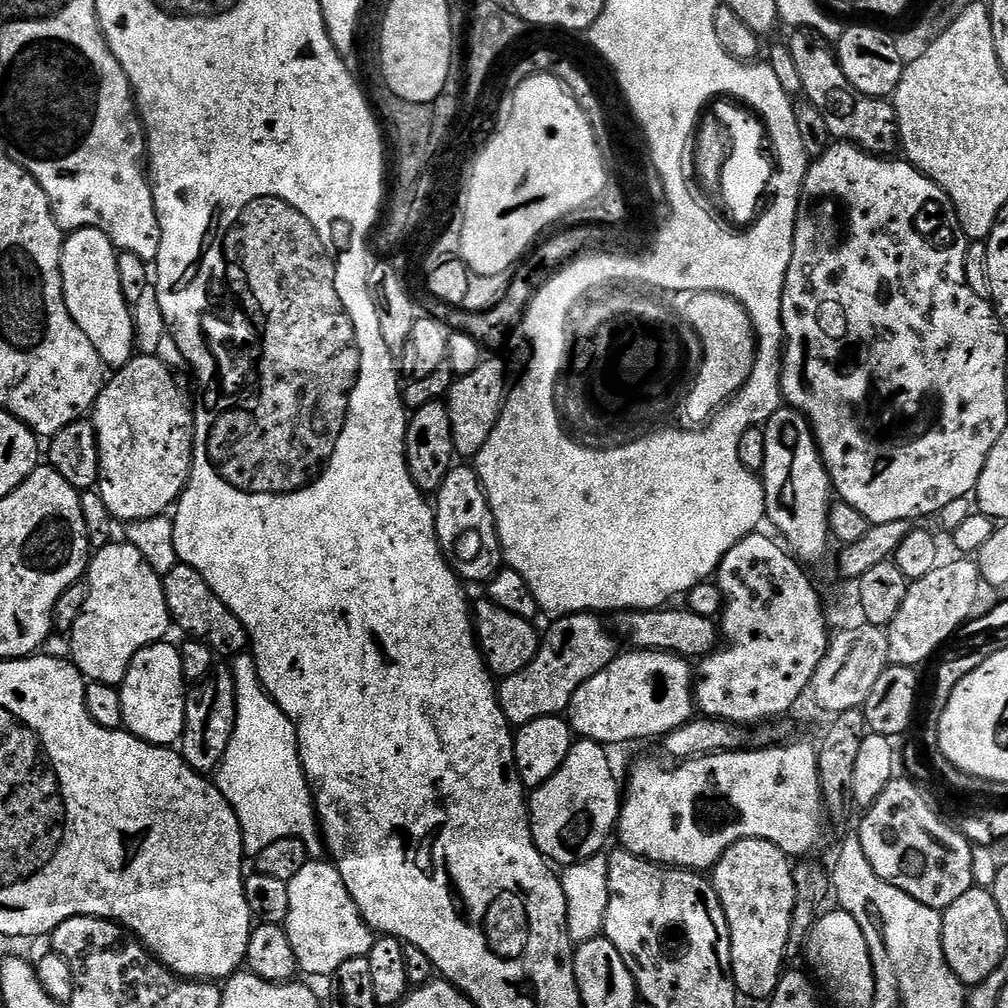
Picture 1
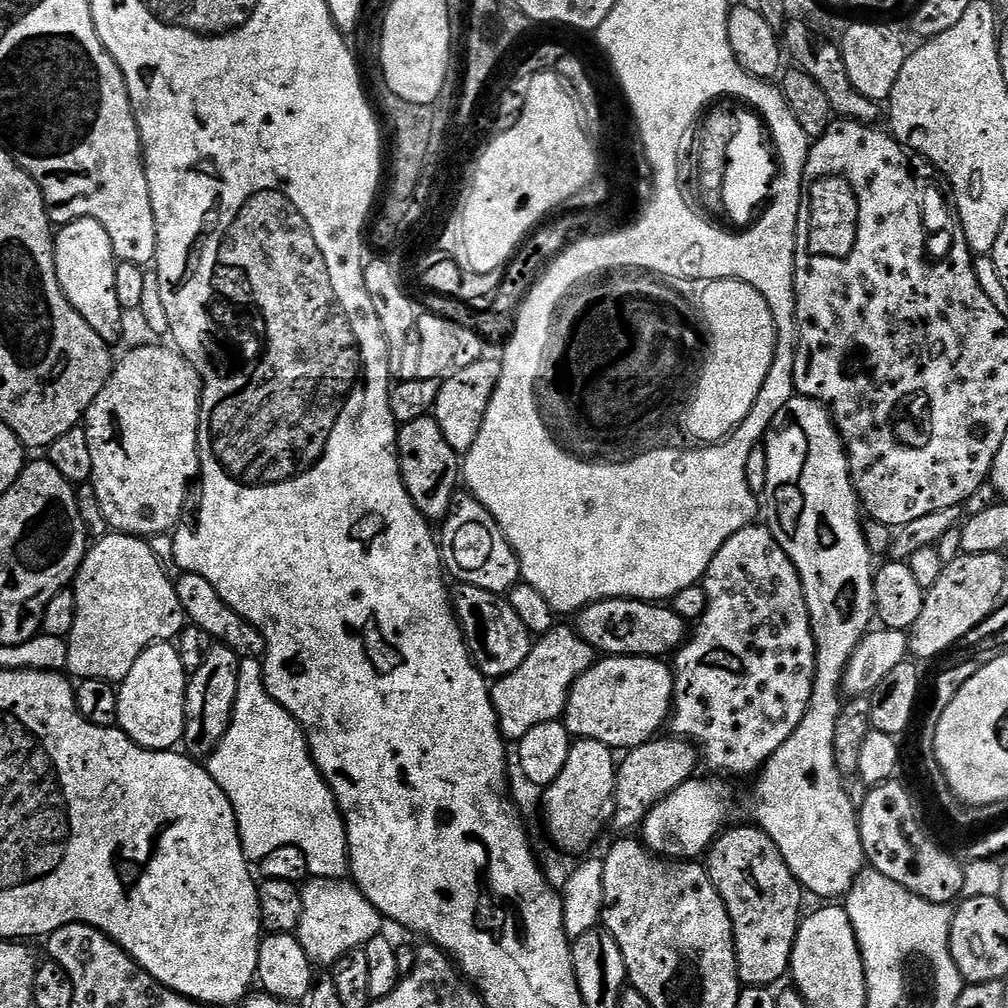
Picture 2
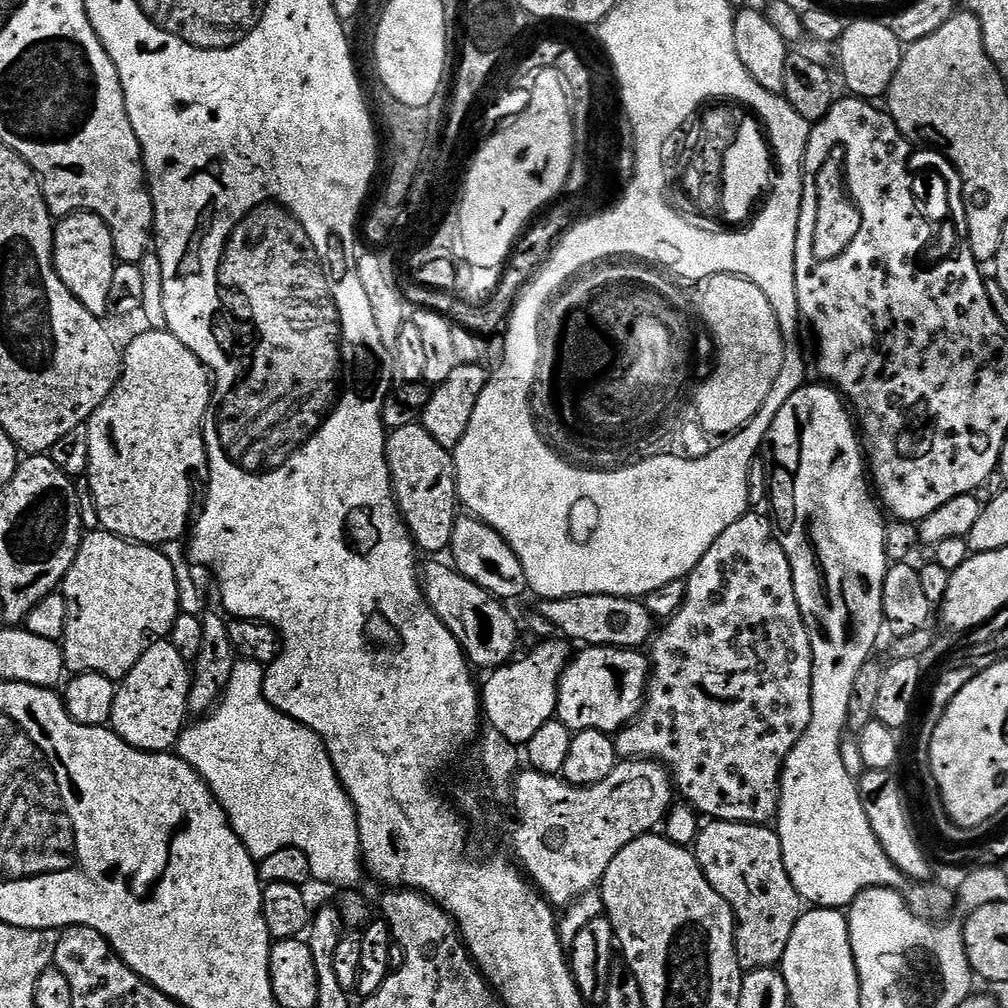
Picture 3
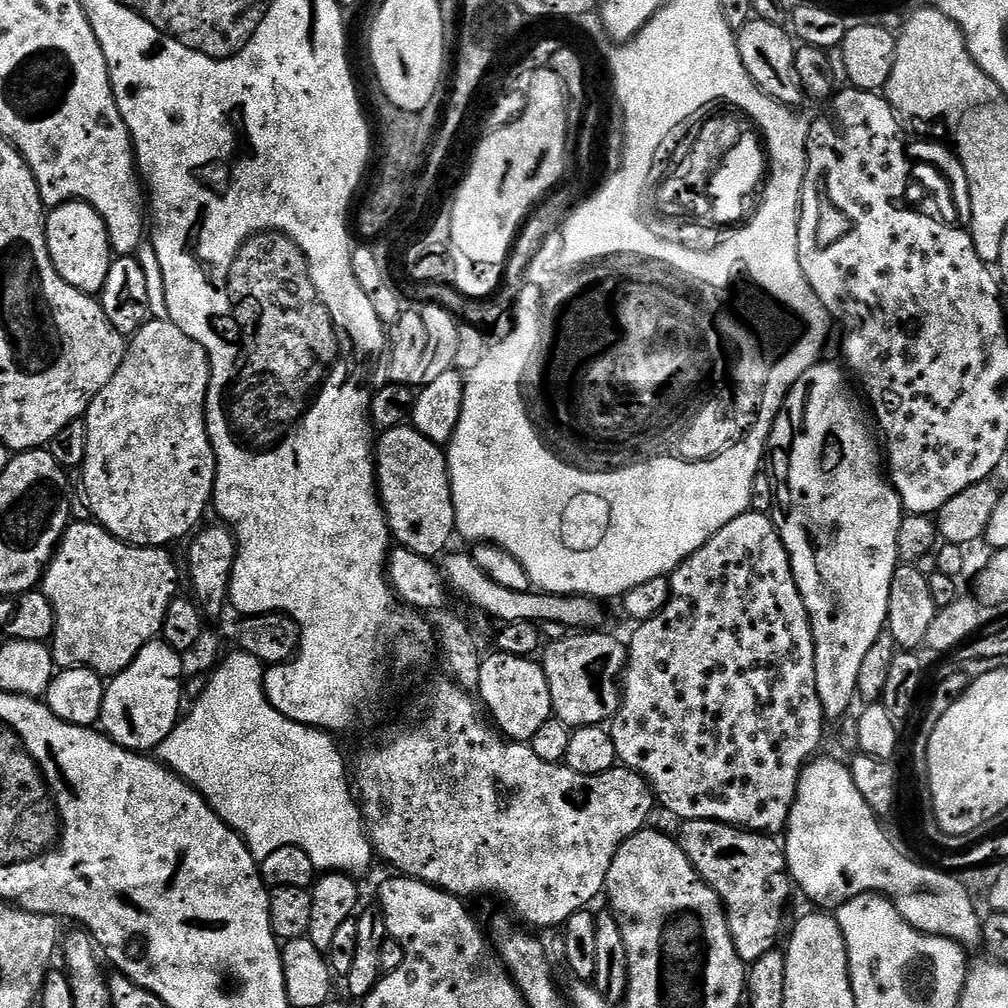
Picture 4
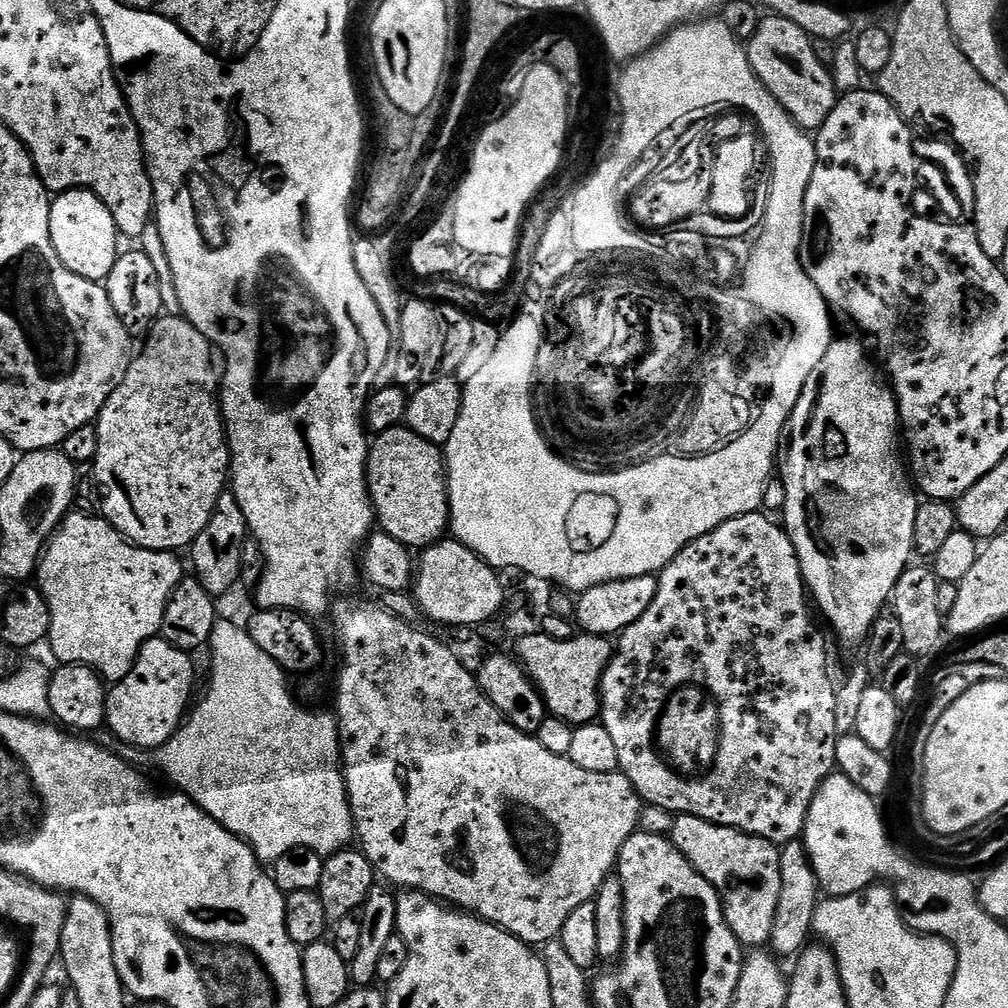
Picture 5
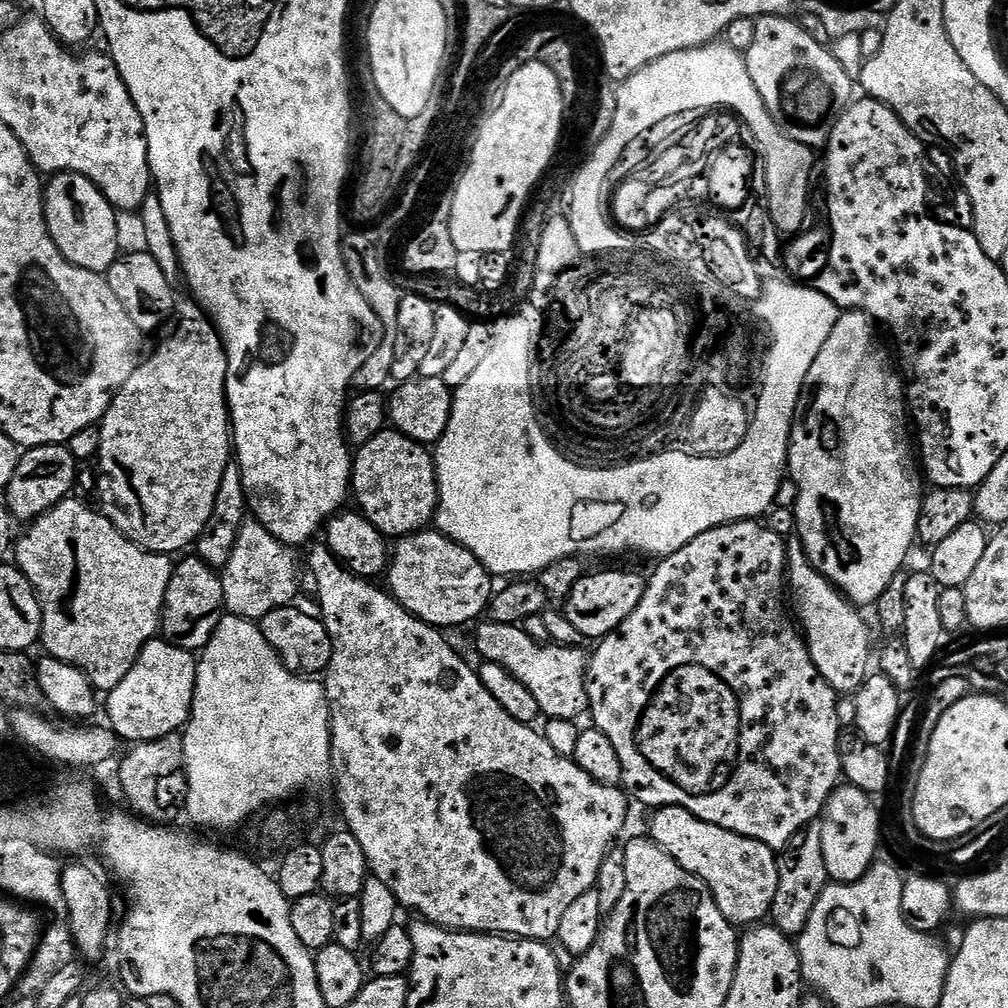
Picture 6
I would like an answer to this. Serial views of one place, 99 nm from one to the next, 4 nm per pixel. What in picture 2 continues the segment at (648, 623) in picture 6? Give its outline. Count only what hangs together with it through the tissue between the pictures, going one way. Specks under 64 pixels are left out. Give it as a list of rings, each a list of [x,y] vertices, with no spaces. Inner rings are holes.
[[[753,522],[748,527],[738,530],[725,542],[718,554],[710,562],[707,572],[704,573],[702,587],[705,590],[708,605],[705,613],[699,620],[695,621],[690,635],[680,647],[679,652],[675,653],[674,679],[676,682],[676,694],[674,697],[674,711],[670,716],[670,728],[673,728],[677,737],[683,738],[702,749],[702,756],[708,759],[708,764],[712,768],[717,768],[720,772],[729,772],[732,776],[752,776],[763,769],[768,759],[775,754],[780,747],[798,730],[802,718],[808,713],[812,703],[812,687],[816,681],[816,639],[812,633],[812,623],[810,614],[806,606],[806,598],[802,590],[802,582],[790,562],[790,558],[778,546],[774,534],[759,523]]]

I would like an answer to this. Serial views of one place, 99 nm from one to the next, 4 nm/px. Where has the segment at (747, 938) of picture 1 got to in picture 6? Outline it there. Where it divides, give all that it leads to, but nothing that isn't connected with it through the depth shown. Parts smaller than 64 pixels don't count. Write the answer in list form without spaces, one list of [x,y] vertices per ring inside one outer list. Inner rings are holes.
[[[678,806],[657,808],[651,816],[652,841],[666,850],[682,870],[697,876],[711,890],[718,910],[733,926],[756,926],[769,919],[774,893],[778,891],[777,853],[773,848],[722,830],[722,826],[702,822],[702,818]]]

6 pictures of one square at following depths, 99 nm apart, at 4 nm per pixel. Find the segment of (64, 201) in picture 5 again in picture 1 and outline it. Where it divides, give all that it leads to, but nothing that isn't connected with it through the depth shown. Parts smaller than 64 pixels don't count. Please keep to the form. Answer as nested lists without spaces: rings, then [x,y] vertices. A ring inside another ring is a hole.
[[[83,228],[67,233],[60,252],[60,273],[64,301],[78,322],[78,330],[90,338],[90,346],[98,350],[105,369],[118,370],[131,362],[137,351],[132,310],[122,298],[122,282],[118,282],[118,249],[102,230]]]

